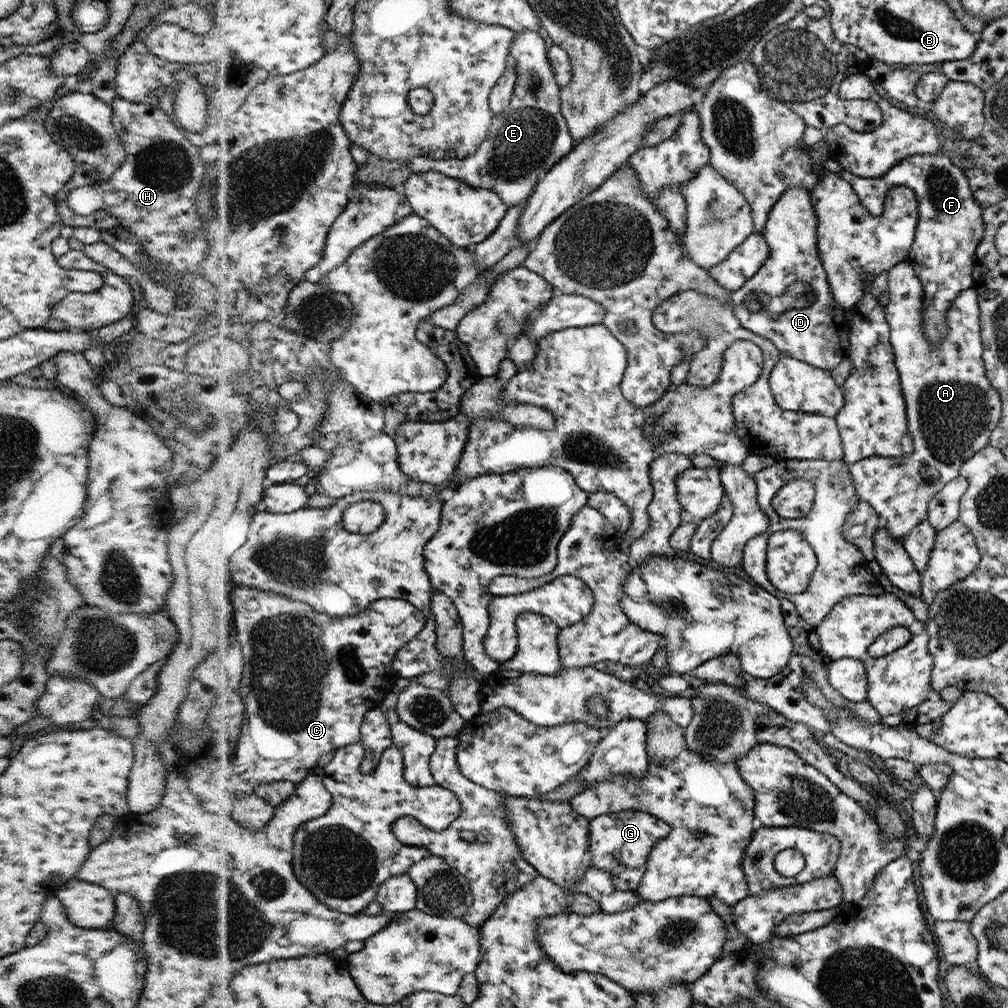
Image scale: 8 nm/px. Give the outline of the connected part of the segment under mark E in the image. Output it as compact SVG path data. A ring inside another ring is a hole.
M520 31L511 42L509 58L517 70L517 81L509 108L493 115L489 136L474 154L466 158L440 160L429 156L416 156L409 164L416 173L438 171L452 178L465 180L470 186L494 191L509 207L526 200L537 182L544 177L562 157L572 152L576 144L569 125L561 113L561 85L557 82L549 58L549 48L538 31Z

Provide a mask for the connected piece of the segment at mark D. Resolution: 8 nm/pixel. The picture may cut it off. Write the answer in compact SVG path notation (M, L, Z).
M802 187L785 190L770 209L761 232L770 246L769 258L752 278L731 293L730 307L743 327L770 340L781 354L831 372L848 358L848 322L844 308L834 299L820 260L816 225L809 191Z

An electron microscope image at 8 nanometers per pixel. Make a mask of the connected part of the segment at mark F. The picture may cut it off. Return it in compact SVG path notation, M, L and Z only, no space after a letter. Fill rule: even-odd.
M942 152L902 159L881 177L862 178L844 170L840 176L853 186L871 215L880 216L883 213L885 201L889 199L894 186L907 186L915 192L918 222L916 237L906 262L913 266L926 292L926 306L922 310L926 341L932 345L940 343L948 333L946 313L958 295L974 285L972 268L977 246L984 236L984 207L975 198L967 176Z

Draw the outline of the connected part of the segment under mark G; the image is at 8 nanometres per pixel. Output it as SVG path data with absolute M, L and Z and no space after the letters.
M638 811L602 814L589 820L591 864L609 872L618 890L635 891L645 876L646 862L660 839L666 839L673 829L668 822Z

